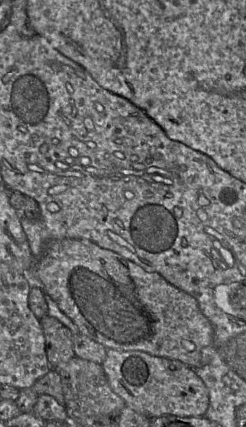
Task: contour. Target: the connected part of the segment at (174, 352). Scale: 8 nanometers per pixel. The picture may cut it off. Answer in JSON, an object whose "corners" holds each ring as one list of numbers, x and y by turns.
{"corners":[[86,239,50,240,33,266,33,283,35,282,73,321,81,334,107,349,142,351,152,356,178,360,192,369,209,361,214,330,200,311,196,300,157,272,147,272,116,252,101,248]]}

